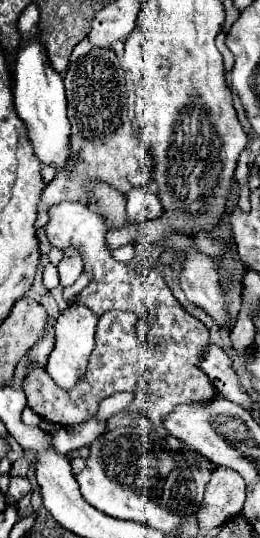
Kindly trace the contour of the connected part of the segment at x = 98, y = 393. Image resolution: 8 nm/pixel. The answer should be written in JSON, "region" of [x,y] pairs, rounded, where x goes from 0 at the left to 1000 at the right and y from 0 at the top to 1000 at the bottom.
{"region":[[[458,576],[404,580],[381,591],[365,617],[365,651],[350,658],[327,706],[312,706],[296,721],[281,721],[273,729],[219,721],[219,714],[173,688],[112,680],[112,699],[88,714],[112,758],[188,784],[235,792],[288,792],[358,777],[388,743],[404,743],[412,736],[442,729],[504,729],[527,710],[519,688],[527,688],[527,658],[542,647],[542,636],[527,632],[527,595],[542,591],[519,580],[458,580]]]}

